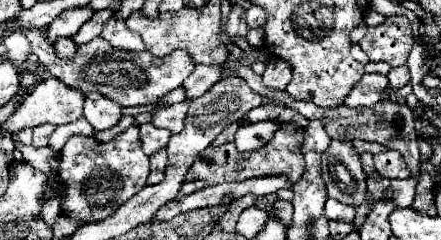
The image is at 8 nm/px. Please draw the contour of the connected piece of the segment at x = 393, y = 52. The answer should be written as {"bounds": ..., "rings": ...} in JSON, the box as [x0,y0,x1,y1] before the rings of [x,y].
{"bounds":[360,16,414,66],"rings":[[[392,16],[386,24],[368,28],[360,46],[368,54],[370,62],[388,62],[390,66],[406,64],[414,46],[412,24],[406,16]]]}

